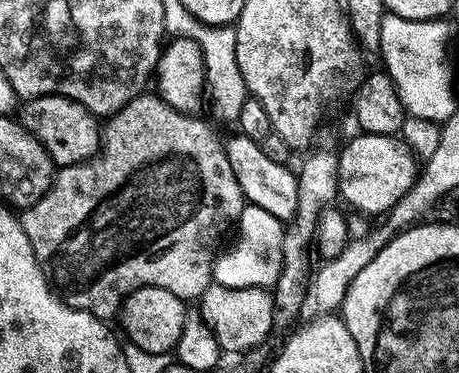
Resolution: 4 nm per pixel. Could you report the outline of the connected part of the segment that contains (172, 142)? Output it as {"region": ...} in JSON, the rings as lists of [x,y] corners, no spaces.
{"region":[[[141,94],[134,97],[129,104],[122,106],[111,116],[107,117],[102,128],[100,151],[90,160],[84,160],[80,164],[70,164],[61,167],[52,177],[52,184],[44,196],[38,198],[33,205],[23,209],[19,217],[20,224],[26,230],[26,238],[30,238],[30,246],[36,255],[36,261],[40,264],[48,283],[58,293],[60,299],[66,301],[72,308],[81,308],[83,312],[89,312],[97,316],[99,320],[108,322],[119,313],[124,299],[134,290],[139,288],[161,288],[170,290],[185,302],[195,301],[209,286],[214,283],[212,267],[221,247],[220,235],[233,227],[242,215],[246,207],[246,201],[242,194],[242,186],[238,186],[238,178],[234,178],[234,170],[230,170],[230,158],[225,141],[220,141],[220,136],[204,120],[199,120],[196,114],[188,110],[181,110],[170,105],[159,94]]]}

